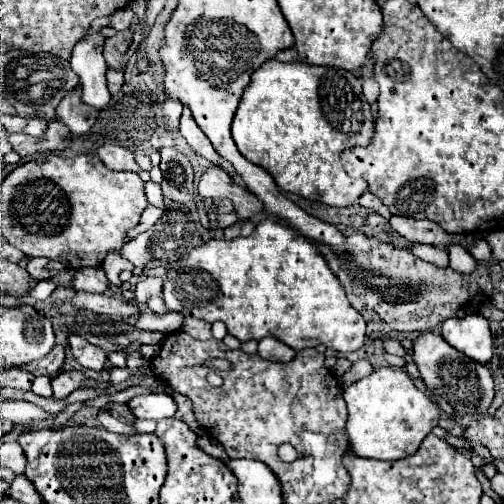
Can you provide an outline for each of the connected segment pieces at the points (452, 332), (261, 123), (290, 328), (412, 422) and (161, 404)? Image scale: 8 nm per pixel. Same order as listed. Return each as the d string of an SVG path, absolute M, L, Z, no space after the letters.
M480 313L444 321L442 337L454 349L478 363L486 363L492 357L492 335L488 329L488 319L484 319Z
M276 59L266 61L252 73L252 81L244 89L242 101L232 121L232 137L238 151L248 161L264 167L274 177L280 189L334 207L348 207L356 203L356 199L368 189L366 181L348 177L338 155L344 149L368 145L372 133L372 111L370 105L364 101L362 83L356 73L304 63L280 63Z
M274 219L260 221L248 237L236 237L232 241L210 239L202 247L192 249L182 261L168 265L164 303L170 311L194 315L208 323L222 321L228 327L228 333L240 341L260 341L272 335L296 351L316 347L318 343L334 351L356 351L364 345L366 337L364 317L348 303L338 277L330 273L330 267L316 245Z
M380 367L344 389L348 419L344 427L352 453L378 461L400 461L414 455L424 437L438 425L438 405L410 379L404 369Z
M146 393L146 395L136 395L128 401L130 411L138 419L166 419L176 413L176 403L168 393Z

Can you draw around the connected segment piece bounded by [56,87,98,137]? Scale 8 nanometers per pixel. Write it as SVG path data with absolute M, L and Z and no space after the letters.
M76 87L76 89L72 89L72 93L64 95L60 105L56 107L56 121L60 121L62 125L68 125L68 129L74 137L86 135L90 131L90 127L94 125L96 117L98 117L98 111L90 109L86 103L80 101L80 87Z

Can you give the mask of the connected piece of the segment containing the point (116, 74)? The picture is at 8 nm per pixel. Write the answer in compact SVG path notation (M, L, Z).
M108 67L106 79L108 79L110 93L118 93L120 87L122 87L122 83L124 83L124 69L112 69L112 67Z

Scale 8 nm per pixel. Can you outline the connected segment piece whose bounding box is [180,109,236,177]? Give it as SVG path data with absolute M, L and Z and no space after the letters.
M188 109L182 111L182 119L180 119L180 135L188 141L188 145L190 145L198 155L206 157L206 159L212 161L214 165L220 165L230 177L236 175L232 163L228 163L224 157L220 157L220 155L214 151L212 143L210 143L208 137L202 133L202 129L196 125L196 121L194 121L194 117L190 115Z

